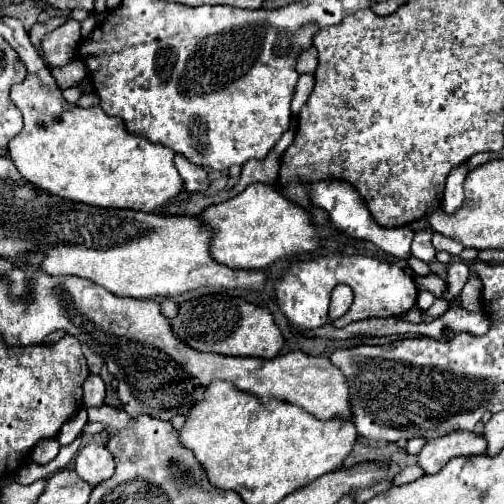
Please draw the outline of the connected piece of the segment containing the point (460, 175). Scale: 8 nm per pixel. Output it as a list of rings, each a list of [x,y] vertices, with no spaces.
[[[466,164],[458,166],[450,176],[448,176],[448,182],[446,182],[446,192],[444,192],[444,212],[446,214],[456,214],[462,206],[462,200],[464,200],[464,178],[466,178]]]

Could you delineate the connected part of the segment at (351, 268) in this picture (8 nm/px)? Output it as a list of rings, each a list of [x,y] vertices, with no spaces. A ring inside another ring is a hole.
[[[322,256],[310,262],[292,264],[284,278],[276,284],[276,296],[282,312],[286,318],[304,330],[319,328],[328,322],[328,306],[330,306],[330,292],[336,284],[346,284],[354,292],[354,302],[350,310],[334,320],[335,328],[343,328],[370,316],[398,316],[408,312],[416,304],[416,284],[412,276],[404,274],[402,268],[396,264],[388,264],[384,260],[376,260],[370,256]]]

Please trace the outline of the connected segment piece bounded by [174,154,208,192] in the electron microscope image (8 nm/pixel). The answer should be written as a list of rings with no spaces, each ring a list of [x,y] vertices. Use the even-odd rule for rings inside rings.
[[[180,154],[174,156],[174,166],[176,166],[176,170],[180,172],[186,190],[190,190],[190,192],[198,192],[198,190],[208,188],[206,172],[204,172],[200,166],[188,162],[188,160],[186,160],[184,156],[180,156]]]

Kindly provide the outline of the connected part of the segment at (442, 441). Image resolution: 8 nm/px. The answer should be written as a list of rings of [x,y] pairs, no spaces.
[[[454,432],[436,440],[428,440],[418,454],[418,464],[426,474],[440,472],[448,460],[456,456],[474,456],[486,452],[484,434],[476,432]]]

